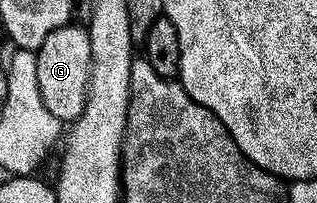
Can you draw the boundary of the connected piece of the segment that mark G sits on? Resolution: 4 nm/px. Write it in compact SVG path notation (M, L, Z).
M69 24L50 32L46 40L42 40L39 50L35 51L38 64L38 90L42 92L42 102L61 124L71 124L78 116L82 116L82 108L86 108L88 99L88 81L92 75L92 49L87 29L80 24Z

